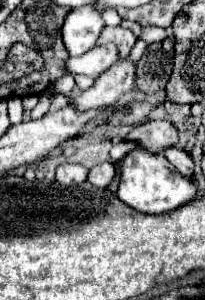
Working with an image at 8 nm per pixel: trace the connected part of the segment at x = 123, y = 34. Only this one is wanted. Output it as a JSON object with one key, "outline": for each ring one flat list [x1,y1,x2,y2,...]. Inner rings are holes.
{"outline":[[104,26,104,30,100,32,100,38,98,38,98,44,106,44,106,42,116,44,118,56,120,58,126,58,130,54,132,46,136,44,136,36,130,30,122,28,122,26,116,26,116,28]]}

